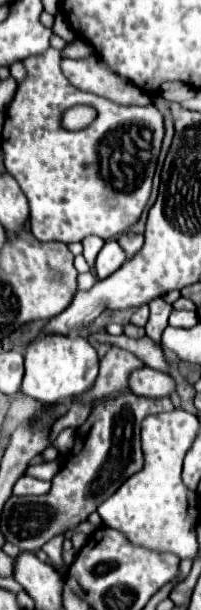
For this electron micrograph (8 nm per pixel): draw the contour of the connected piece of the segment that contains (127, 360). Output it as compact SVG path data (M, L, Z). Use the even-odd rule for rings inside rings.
M111 346L109 352L101 358L101 368L99 368L95 386L89 392L85 392L83 396L79 396L79 402L93 404L111 394L127 392L131 372L135 372L139 368L143 368L143 362L135 354L131 354L123 348Z

